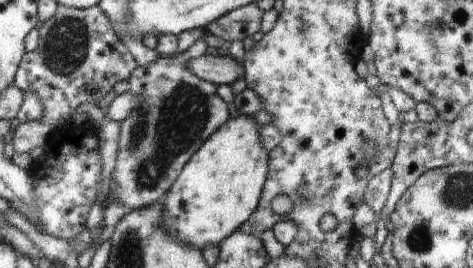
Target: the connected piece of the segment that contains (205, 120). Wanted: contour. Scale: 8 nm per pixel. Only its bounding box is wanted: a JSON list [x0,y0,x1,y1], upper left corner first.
[113,41,230,213]

